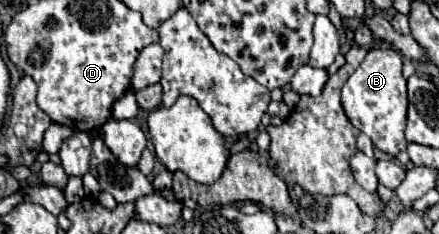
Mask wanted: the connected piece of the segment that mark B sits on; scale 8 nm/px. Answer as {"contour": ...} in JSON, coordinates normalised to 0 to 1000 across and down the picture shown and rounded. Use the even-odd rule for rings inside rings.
{"contour":[[[843,209],[825,278],[797,321],[777,385],[777,444],[788,500],[811,551],[834,568],[852,628],[902,671],[925,637],[925,338],[916,329],[916,244],[897,209]]]}

